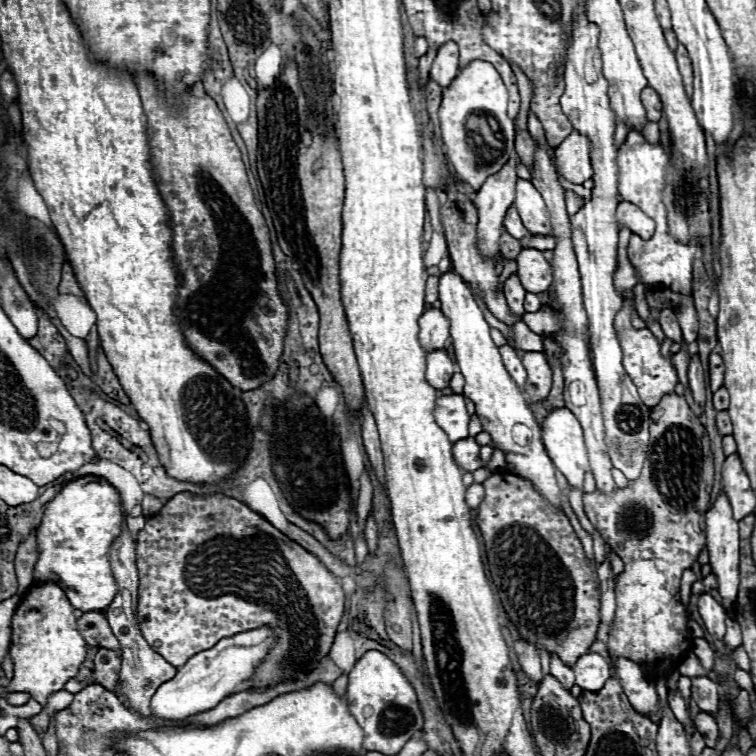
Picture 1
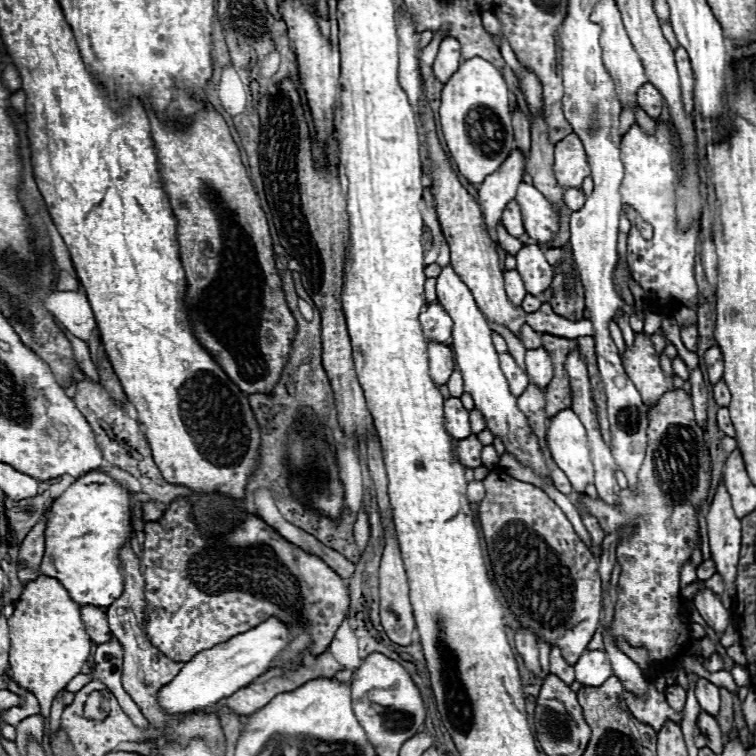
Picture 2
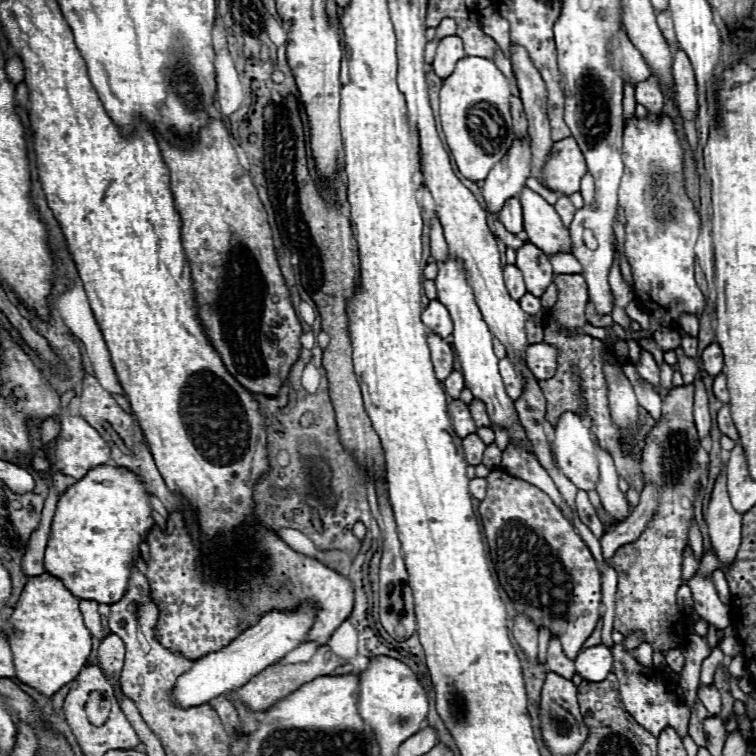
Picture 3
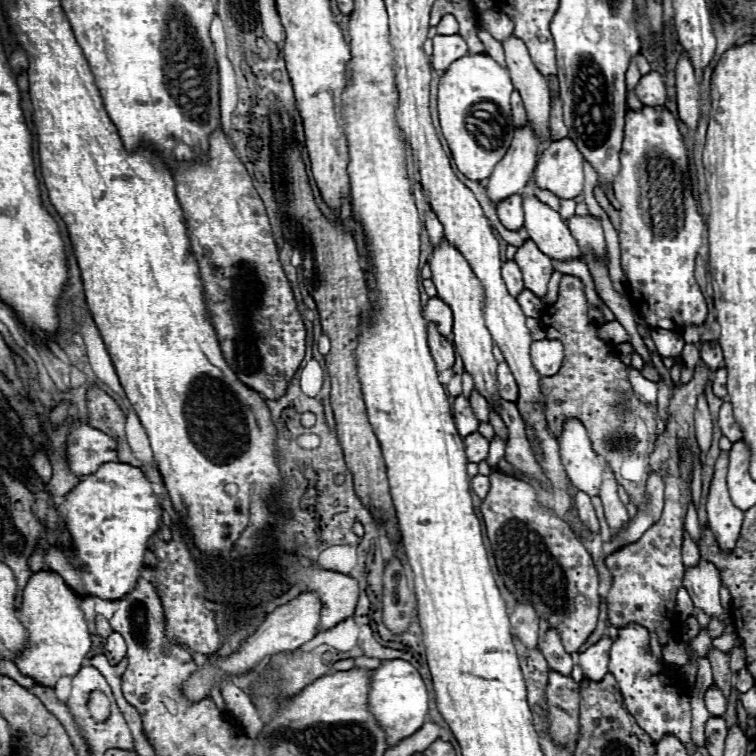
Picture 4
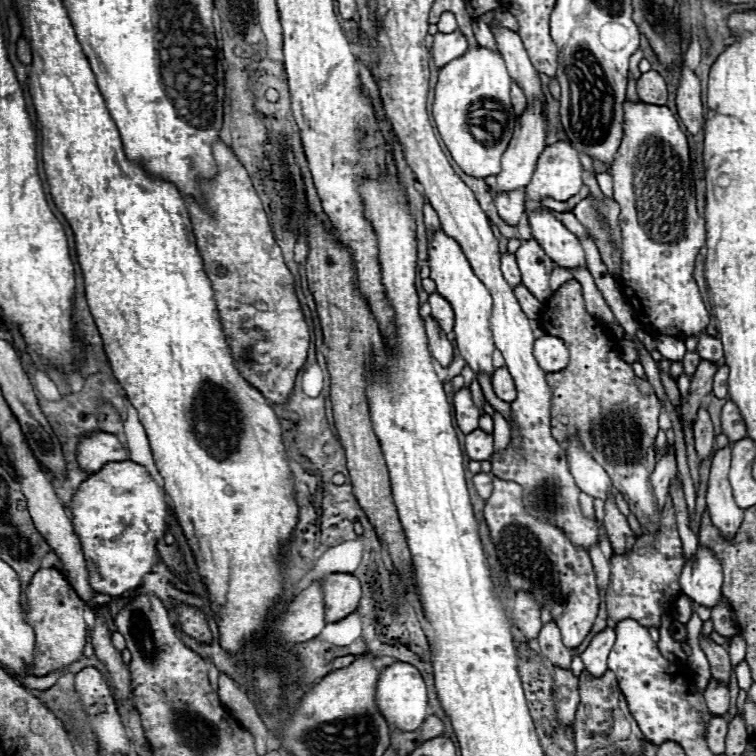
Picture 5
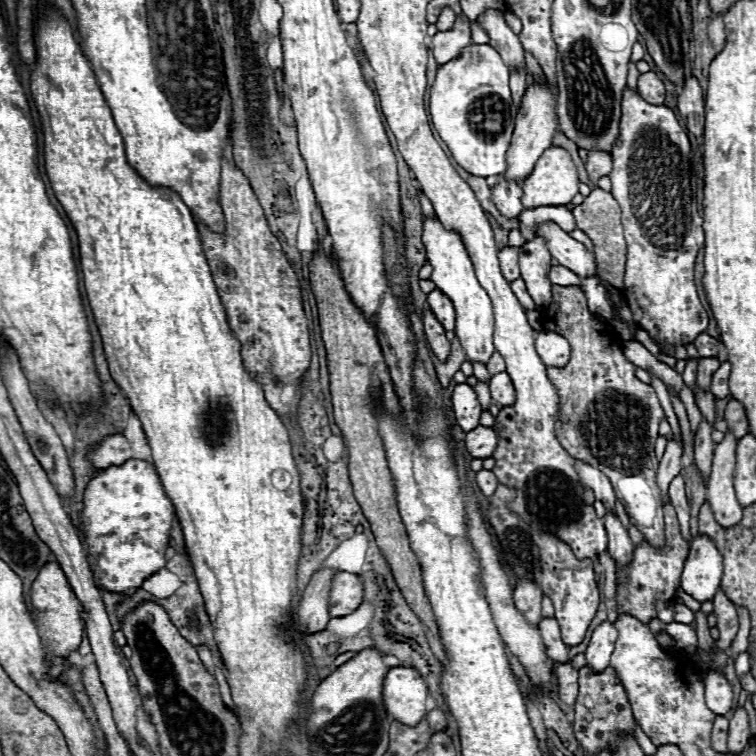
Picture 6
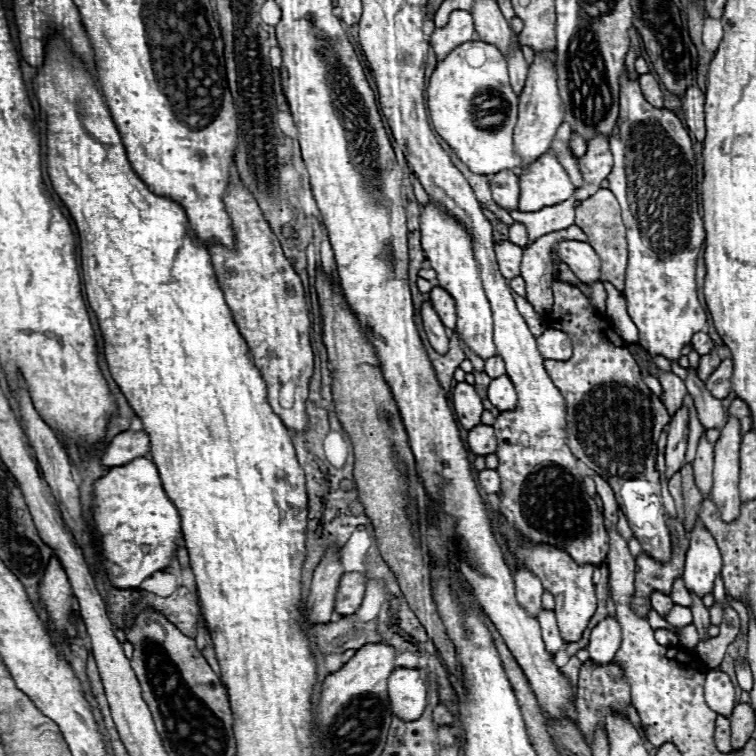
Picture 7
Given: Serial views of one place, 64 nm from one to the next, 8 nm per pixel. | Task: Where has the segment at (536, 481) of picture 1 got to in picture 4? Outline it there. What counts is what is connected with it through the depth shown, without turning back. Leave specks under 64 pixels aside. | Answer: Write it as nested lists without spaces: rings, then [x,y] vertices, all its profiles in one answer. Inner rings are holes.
[[[442,240],[442,244],[432,252],[432,258],[428,264],[432,268],[432,282],[438,288],[438,298],[444,300],[454,314],[454,346],[464,362],[464,370],[472,376],[474,388],[488,400],[490,410],[496,410],[496,404],[502,400],[498,396],[498,378],[496,378],[498,362],[492,356],[494,342],[484,324],[482,286],[480,286],[478,278],[472,274],[464,256],[456,248],[452,248],[446,240]]]

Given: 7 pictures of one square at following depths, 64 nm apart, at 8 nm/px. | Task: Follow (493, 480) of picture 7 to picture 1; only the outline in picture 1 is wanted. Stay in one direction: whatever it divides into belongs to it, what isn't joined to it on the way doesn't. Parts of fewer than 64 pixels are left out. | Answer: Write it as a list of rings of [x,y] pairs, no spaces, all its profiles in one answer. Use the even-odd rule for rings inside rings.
[[[472,484],[468,490],[466,490],[466,504],[474,510],[480,506],[480,502],[484,500],[484,488],[482,484]]]

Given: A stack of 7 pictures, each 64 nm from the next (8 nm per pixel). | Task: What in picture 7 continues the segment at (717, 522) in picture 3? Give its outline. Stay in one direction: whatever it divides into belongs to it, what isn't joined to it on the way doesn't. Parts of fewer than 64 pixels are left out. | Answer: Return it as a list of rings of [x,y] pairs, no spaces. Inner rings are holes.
[[[728,418],[718,442],[714,444],[714,486],[710,500],[716,504],[722,522],[734,522],[740,514],[738,476],[740,476],[740,424],[736,418]]]

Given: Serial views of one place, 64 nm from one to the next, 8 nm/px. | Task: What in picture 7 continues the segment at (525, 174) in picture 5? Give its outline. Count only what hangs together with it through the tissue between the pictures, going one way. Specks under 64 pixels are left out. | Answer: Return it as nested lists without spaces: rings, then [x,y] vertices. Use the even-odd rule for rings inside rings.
[[[536,54],[534,64],[528,70],[526,86],[520,94],[520,114],[514,128],[514,150],[520,156],[522,164],[518,164],[516,172],[520,174],[524,168],[528,168],[534,160],[538,160],[544,152],[550,150],[550,144],[554,140],[554,134],[558,126],[562,124],[562,106],[560,106],[560,94],[558,94],[558,76],[556,66],[548,58],[548,54]]]

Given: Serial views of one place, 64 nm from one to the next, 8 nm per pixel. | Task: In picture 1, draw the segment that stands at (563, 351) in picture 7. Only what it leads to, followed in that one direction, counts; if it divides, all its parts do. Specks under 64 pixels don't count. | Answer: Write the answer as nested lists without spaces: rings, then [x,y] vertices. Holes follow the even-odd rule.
[[[526,352],[522,358],[528,378],[526,378],[526,396],[532,402],[544,402],[552,386],[552,370],[542,352]]]

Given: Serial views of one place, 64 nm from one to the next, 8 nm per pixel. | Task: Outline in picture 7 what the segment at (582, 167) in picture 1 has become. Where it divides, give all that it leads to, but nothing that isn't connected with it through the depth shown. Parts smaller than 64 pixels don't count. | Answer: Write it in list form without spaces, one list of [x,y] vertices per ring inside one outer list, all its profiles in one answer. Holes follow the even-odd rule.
[[[546,152],[520,174],[520,212],[556,206],[574,194],[574,184],[554,152]]]

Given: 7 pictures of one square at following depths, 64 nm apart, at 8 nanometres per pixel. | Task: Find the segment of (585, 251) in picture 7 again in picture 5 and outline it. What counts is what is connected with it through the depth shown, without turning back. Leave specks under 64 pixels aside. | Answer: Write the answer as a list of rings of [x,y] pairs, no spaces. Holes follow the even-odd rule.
[[[528,204],[526,214],[528,214],[534,240],[542,244],[544,252],[558,266],[564,268],[586,266],[580,240],[552,212],[544,212],[540,204]]]

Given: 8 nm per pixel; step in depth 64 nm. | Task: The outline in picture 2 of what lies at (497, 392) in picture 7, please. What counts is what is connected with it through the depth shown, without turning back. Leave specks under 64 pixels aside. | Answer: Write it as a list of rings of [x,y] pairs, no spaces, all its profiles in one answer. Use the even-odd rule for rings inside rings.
[[[508,352],[500,354],[500,366],[502,366],[502,370],[504,370],[506,378],[508,378],[512,394],[520,396],[526,390],[526,386],[528,386],[528,376],[524,374],[524,370],[516,364],[516,360]]]

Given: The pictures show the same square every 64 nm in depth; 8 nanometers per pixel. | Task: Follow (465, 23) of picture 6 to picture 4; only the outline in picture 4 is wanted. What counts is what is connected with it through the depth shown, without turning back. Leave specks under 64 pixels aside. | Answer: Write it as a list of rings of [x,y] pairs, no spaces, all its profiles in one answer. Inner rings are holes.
[[[436,34],[432,40],[434,40],[432,68],[438,74],[444,74],[446,68],[450,68],[450,64],[454,60],[466,56],[466,52],[468,52],[466,42],[458,34],[452,34],[452,36],[440,36],[440,34]]]

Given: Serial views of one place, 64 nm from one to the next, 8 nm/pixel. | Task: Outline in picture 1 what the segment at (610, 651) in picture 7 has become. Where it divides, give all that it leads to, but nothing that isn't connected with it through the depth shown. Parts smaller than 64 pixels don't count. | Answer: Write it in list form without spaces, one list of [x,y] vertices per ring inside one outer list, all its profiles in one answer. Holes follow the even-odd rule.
[[[584,654],[572,668],[576,672],[576,684],[582,690],[596,692],[608,678],[612,678],[612,664],[608,664],[600,654]]]

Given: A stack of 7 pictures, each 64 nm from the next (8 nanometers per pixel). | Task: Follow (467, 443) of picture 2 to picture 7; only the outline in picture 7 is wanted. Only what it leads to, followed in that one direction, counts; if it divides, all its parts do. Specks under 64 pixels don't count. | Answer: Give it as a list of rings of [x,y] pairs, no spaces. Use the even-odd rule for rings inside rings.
[[[480,424],[474,426],[468,432],[468,448],[476,454],[476,456],[488,456],[496,452],[496,436],[494,436],[494,428]]]

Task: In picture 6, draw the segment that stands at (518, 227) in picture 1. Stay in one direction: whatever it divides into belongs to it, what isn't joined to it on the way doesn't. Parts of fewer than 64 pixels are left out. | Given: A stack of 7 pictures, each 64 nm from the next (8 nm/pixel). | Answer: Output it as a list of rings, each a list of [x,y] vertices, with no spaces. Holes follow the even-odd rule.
[[[498,182],[492,188],[492,200],[502,216],[518,218],[522,208],[522,188],[514,182]]]

